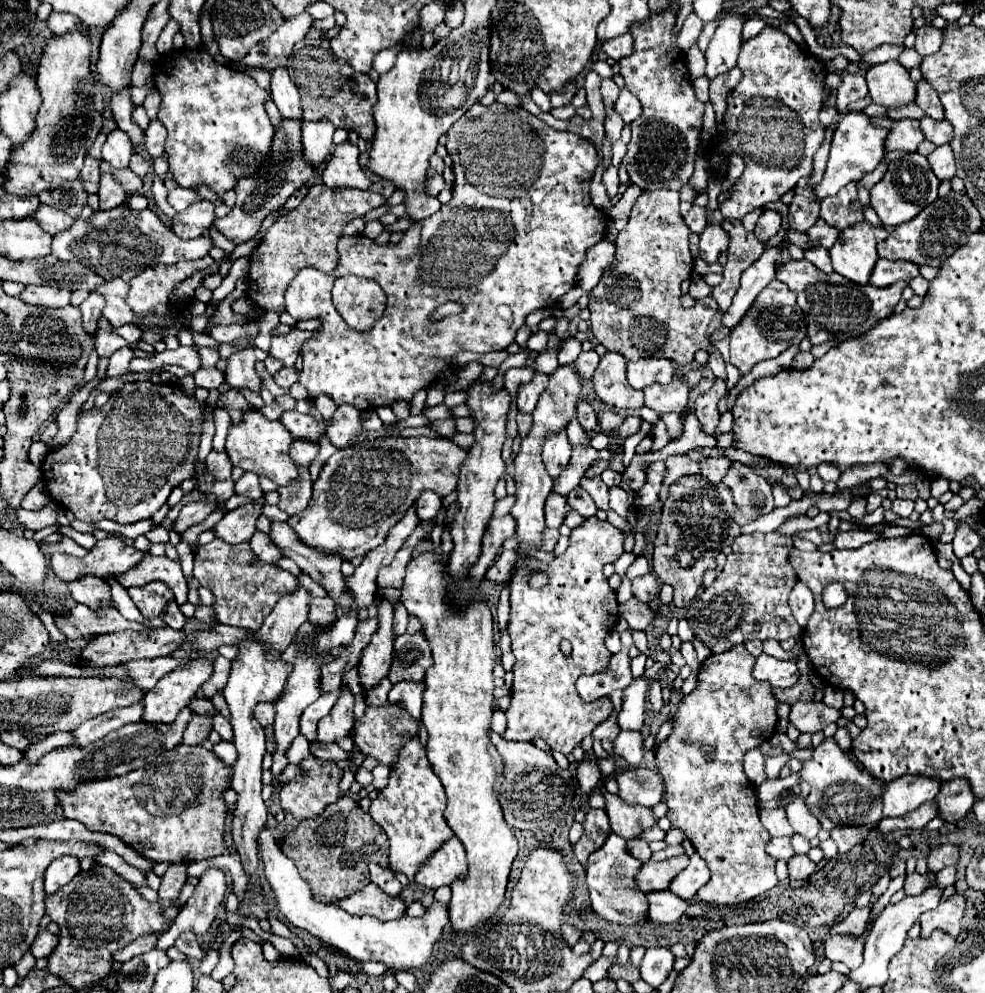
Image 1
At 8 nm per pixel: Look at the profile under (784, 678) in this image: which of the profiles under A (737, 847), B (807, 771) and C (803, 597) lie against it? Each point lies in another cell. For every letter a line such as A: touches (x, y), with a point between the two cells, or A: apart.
A: touches (756, 678)
B: apart
C: apart

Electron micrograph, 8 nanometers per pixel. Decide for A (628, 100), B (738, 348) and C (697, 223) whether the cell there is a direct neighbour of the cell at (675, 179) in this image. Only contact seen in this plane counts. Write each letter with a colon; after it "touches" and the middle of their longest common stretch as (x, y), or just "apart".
A: touches (639, 102)
B: apart
C: apart

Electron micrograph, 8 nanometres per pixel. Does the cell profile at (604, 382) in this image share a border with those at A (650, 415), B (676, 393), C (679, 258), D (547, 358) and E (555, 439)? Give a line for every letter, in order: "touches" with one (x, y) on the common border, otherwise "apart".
A: touches (634, 409)
B: touches (643, 397)
C: touches (619, 354)
D: apart
E: apart

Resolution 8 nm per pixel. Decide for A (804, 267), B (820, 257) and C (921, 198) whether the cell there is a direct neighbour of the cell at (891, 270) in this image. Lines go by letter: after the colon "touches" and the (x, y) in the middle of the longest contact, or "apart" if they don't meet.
A: touches (889, 285)
B: apart
C: apart

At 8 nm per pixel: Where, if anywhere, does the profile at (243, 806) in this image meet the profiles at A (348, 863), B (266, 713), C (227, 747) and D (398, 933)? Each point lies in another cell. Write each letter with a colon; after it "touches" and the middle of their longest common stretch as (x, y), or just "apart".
A: apart
B: touches (253, 713)
C: touches (237, 752)
D: touches (258, 843)

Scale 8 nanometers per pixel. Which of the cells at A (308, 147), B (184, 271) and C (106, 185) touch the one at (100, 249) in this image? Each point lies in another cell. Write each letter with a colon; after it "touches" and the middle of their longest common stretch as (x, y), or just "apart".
A: apart
B: touches (168, 264)
C: touches (112, 208)

